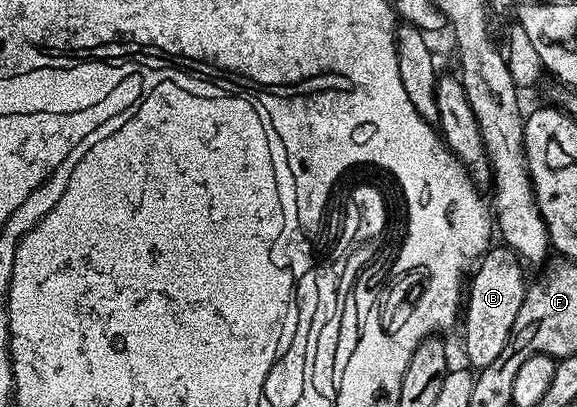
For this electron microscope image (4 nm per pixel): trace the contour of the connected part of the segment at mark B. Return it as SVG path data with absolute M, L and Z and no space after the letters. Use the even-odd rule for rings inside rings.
M507 247L489 248L479 258L474 272L466 285L466 304L462 309L462 325L464 321L464 357L473 370L479 371L490 367L498 355L502 355L502 347L512 334L514 319L518 319L518 307L522 307L526 280L524 269L516 253Z

